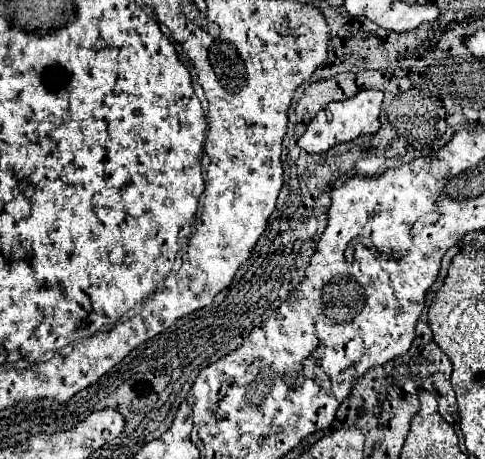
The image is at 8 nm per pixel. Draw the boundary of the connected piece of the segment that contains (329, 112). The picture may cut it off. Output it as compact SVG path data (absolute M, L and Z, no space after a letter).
M369 89L363 93L357 93L355 97L347 101L335 101L329 105L329 109L323 109L315 115L315 119L307 125L307 131L299 137L297 145L305 149L307 153L323 153L331 149L337 143L351 141L359 135L375 133L379 129L379 113L381 113L381 103L383 103L383 93L377 89Z

